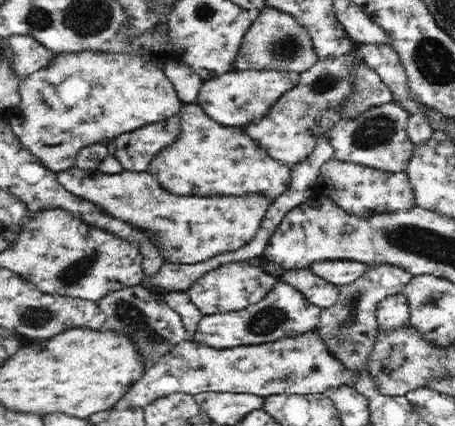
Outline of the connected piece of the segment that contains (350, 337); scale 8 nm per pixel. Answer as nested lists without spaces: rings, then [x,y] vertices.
[[[382,264],[371,268],[358,281],[348,286],[340,287],[338,300],[330,307],[323,308],[318,323],[323,338],[336,357],[350,367],[360,369],[366,361],[366,355],[372,349],[379,324],[377,321],[377,305],[391,294],[399,293],[409,282],[411,276],[404,270],[394,266]]]

